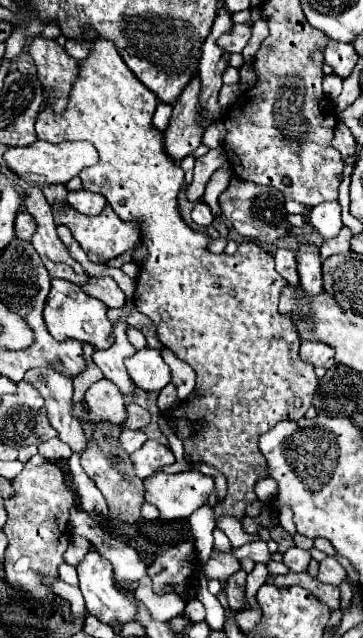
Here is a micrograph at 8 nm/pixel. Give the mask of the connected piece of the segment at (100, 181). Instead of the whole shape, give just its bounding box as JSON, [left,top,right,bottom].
[35,38,317,520]

